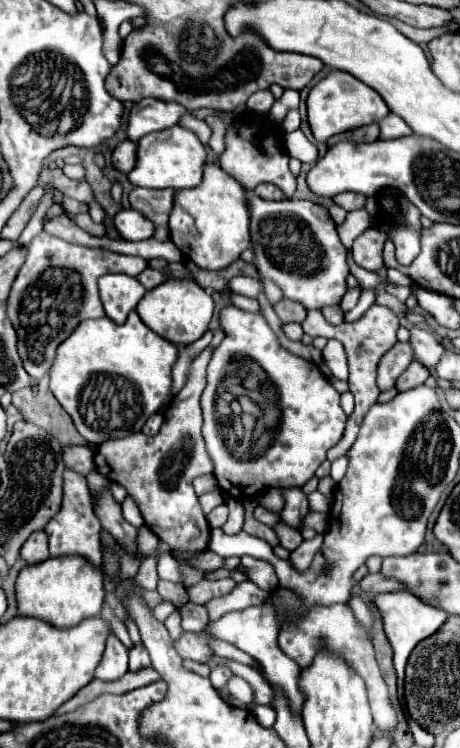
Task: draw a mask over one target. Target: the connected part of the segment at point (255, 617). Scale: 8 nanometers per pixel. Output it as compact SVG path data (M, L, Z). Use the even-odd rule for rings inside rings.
M268 598L262 606L254 606L254 608L246 608L240 612L228 612L224 614L220 620L210 622L210 630L216 638L226 640L230 644L234 644L236 648L240 648L242 652L254 656L262 668L264 668L264 676L282 690L282 694L286 694L286 700L290 702L290 710L298 716L302 714L302 706L306 702L306 696L302 694L298 682L300 682L300 674L302 668L288 658L286 654L282 654L282 650L276 644L276 636L278 636L278 620L276 620L276 610L272 604L272 598Z

